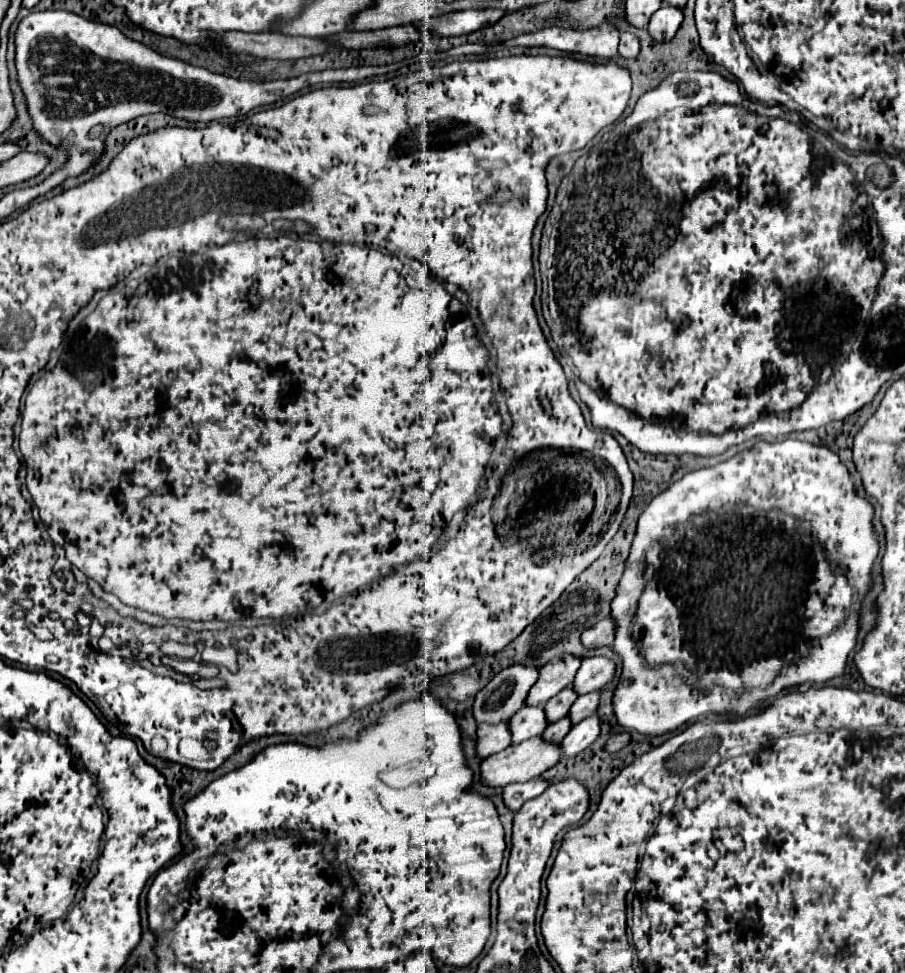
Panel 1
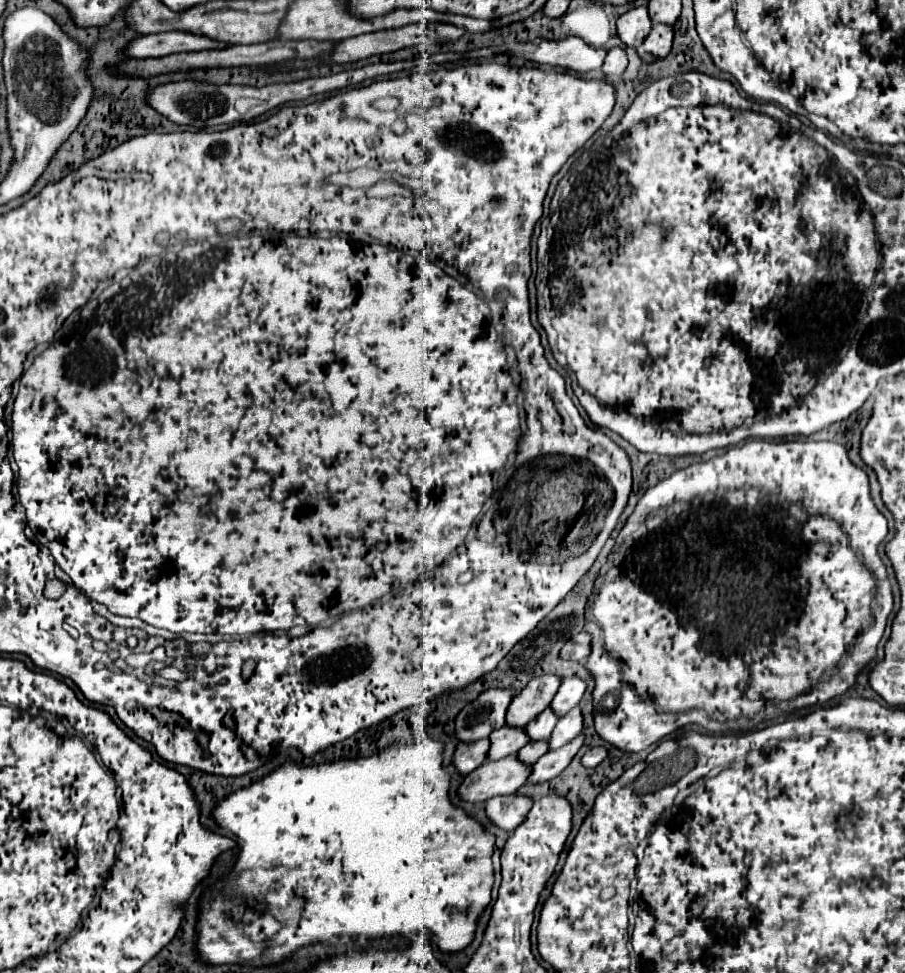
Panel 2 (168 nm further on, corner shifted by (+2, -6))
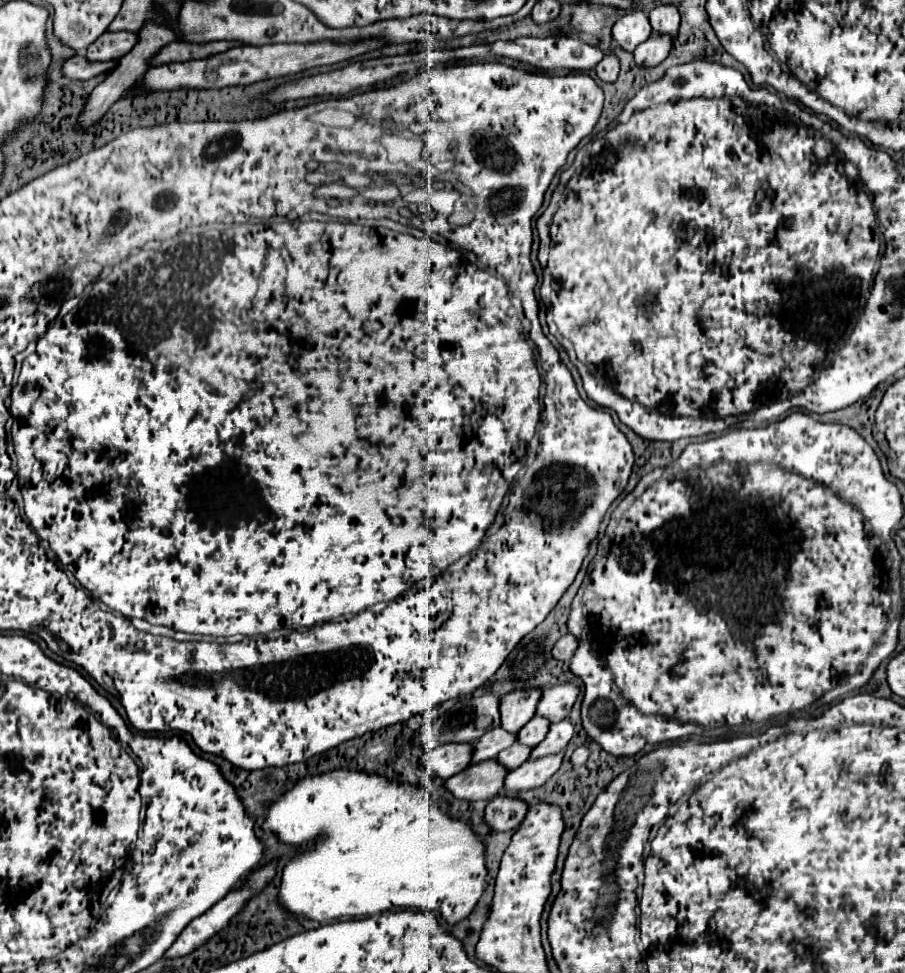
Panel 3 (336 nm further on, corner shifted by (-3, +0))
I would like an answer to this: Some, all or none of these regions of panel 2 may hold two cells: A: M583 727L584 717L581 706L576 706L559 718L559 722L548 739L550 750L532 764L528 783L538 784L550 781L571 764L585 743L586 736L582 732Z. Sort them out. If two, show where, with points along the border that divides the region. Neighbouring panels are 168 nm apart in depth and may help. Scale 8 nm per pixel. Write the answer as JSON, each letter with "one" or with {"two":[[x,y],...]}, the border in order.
{"A":{"two":[[582,732],[561,746],[550,750]]}}

